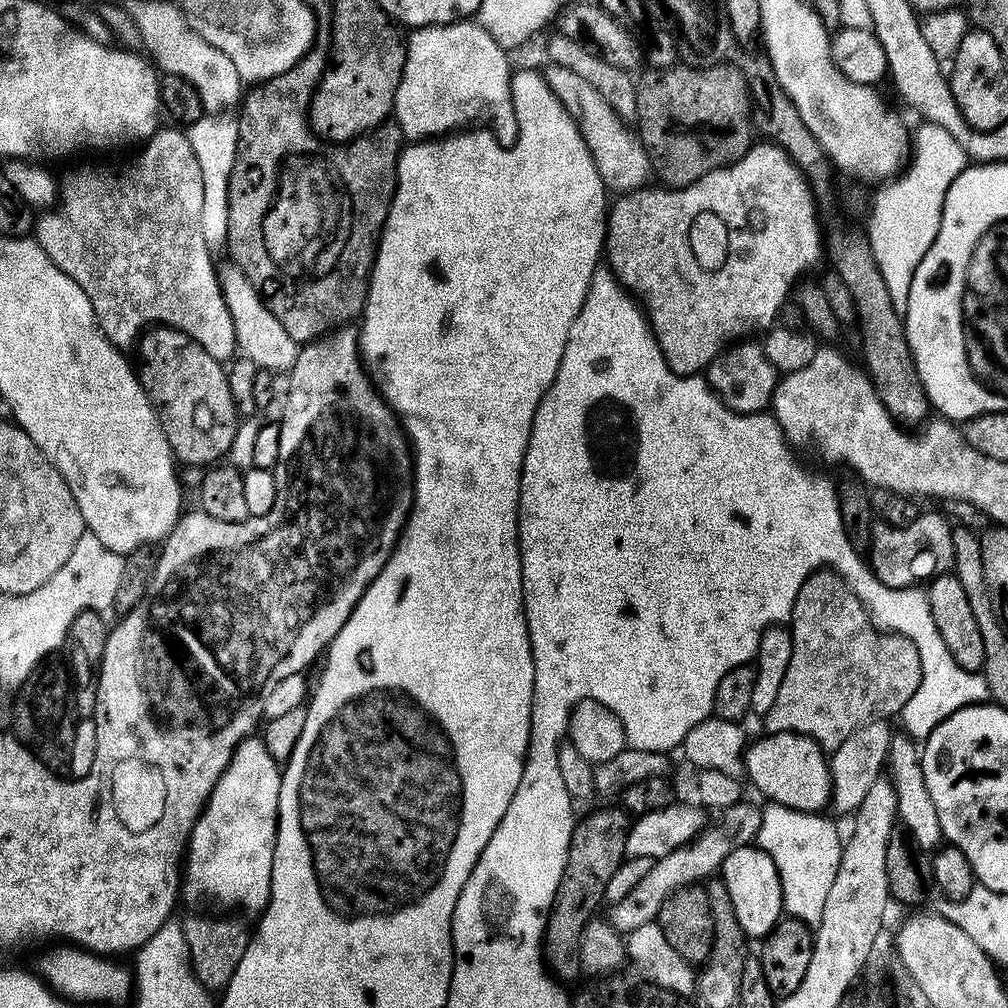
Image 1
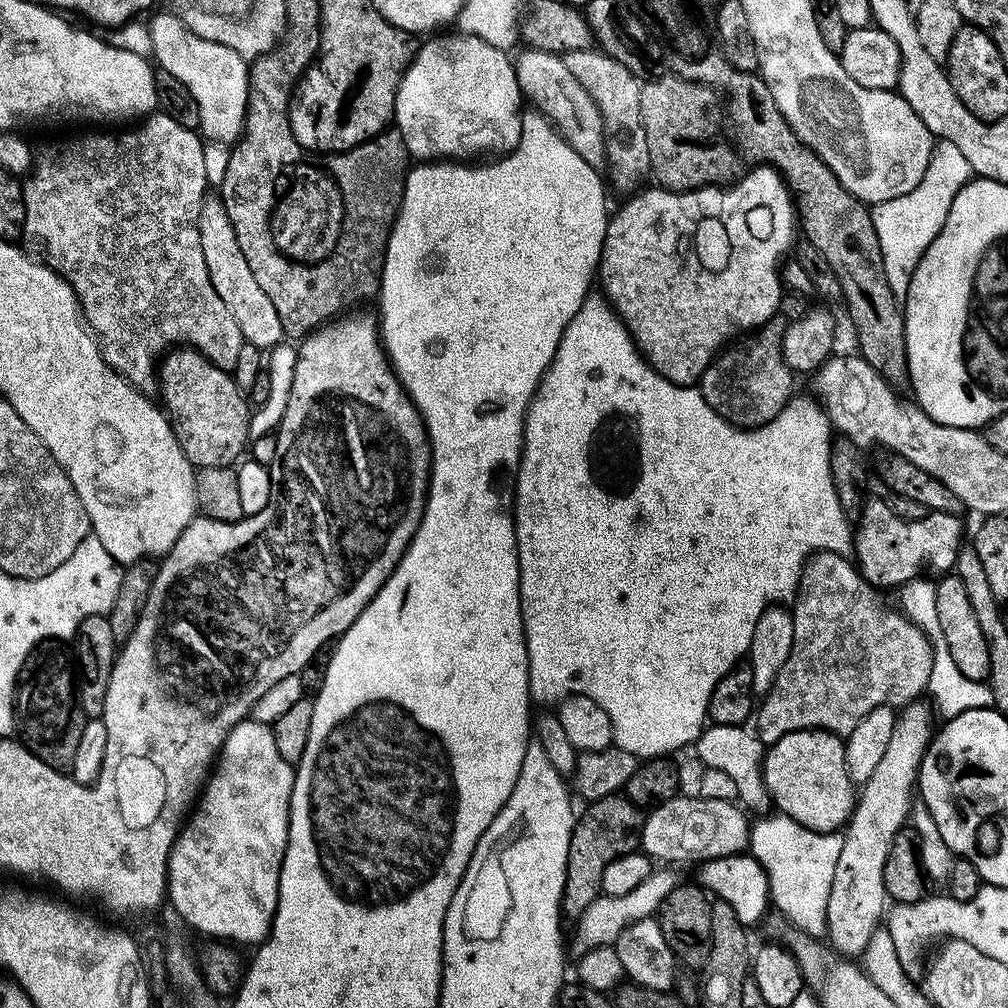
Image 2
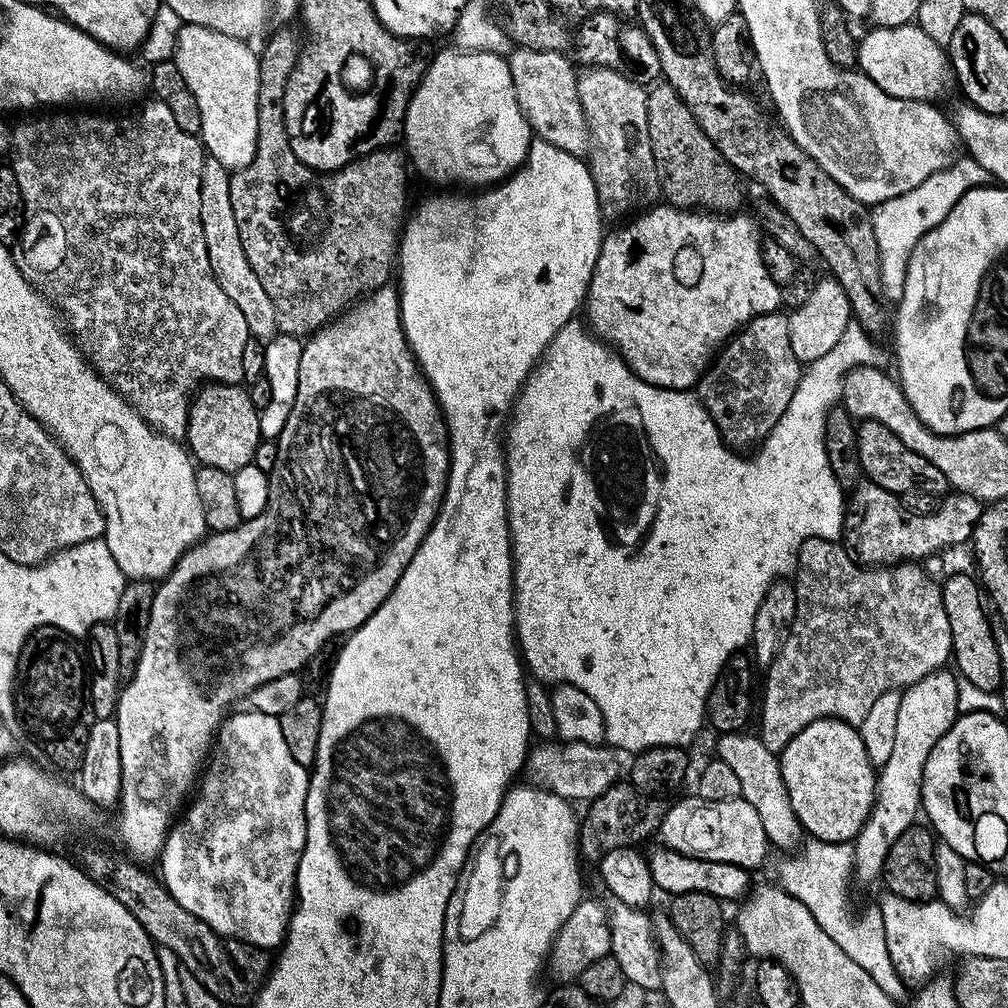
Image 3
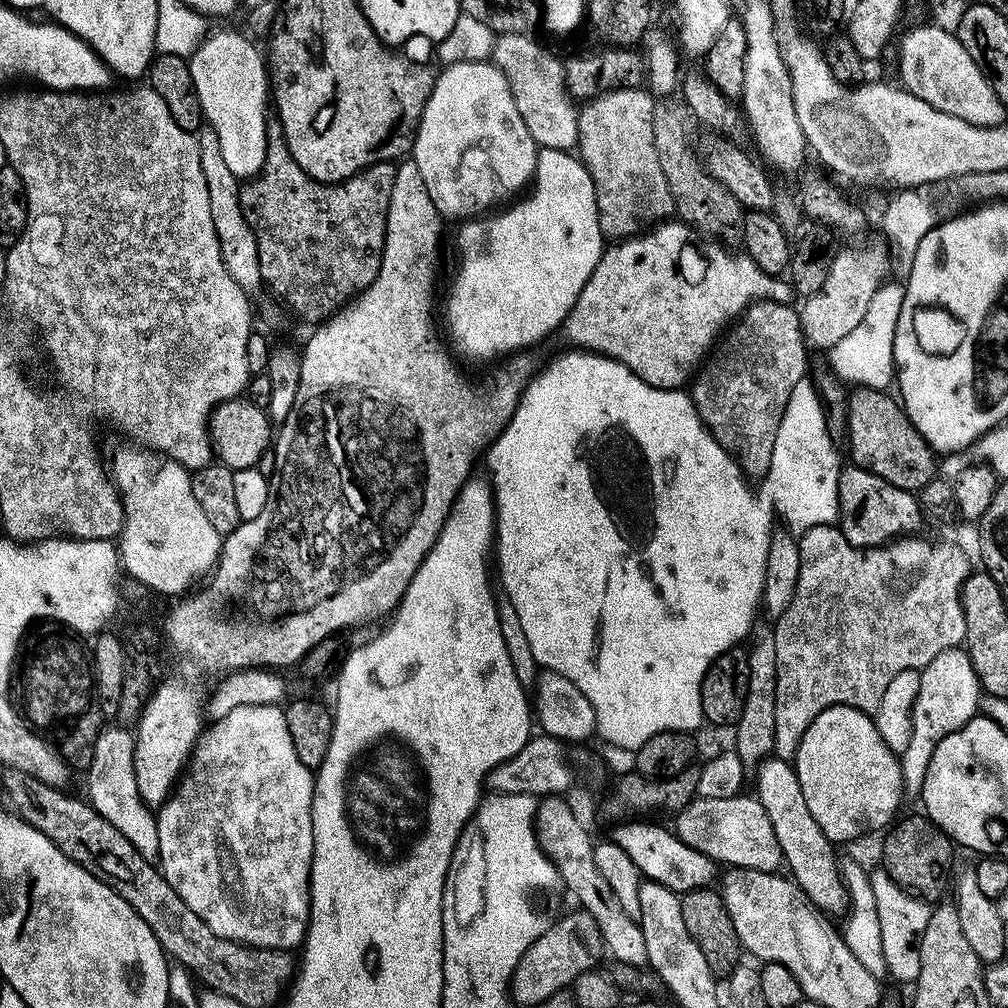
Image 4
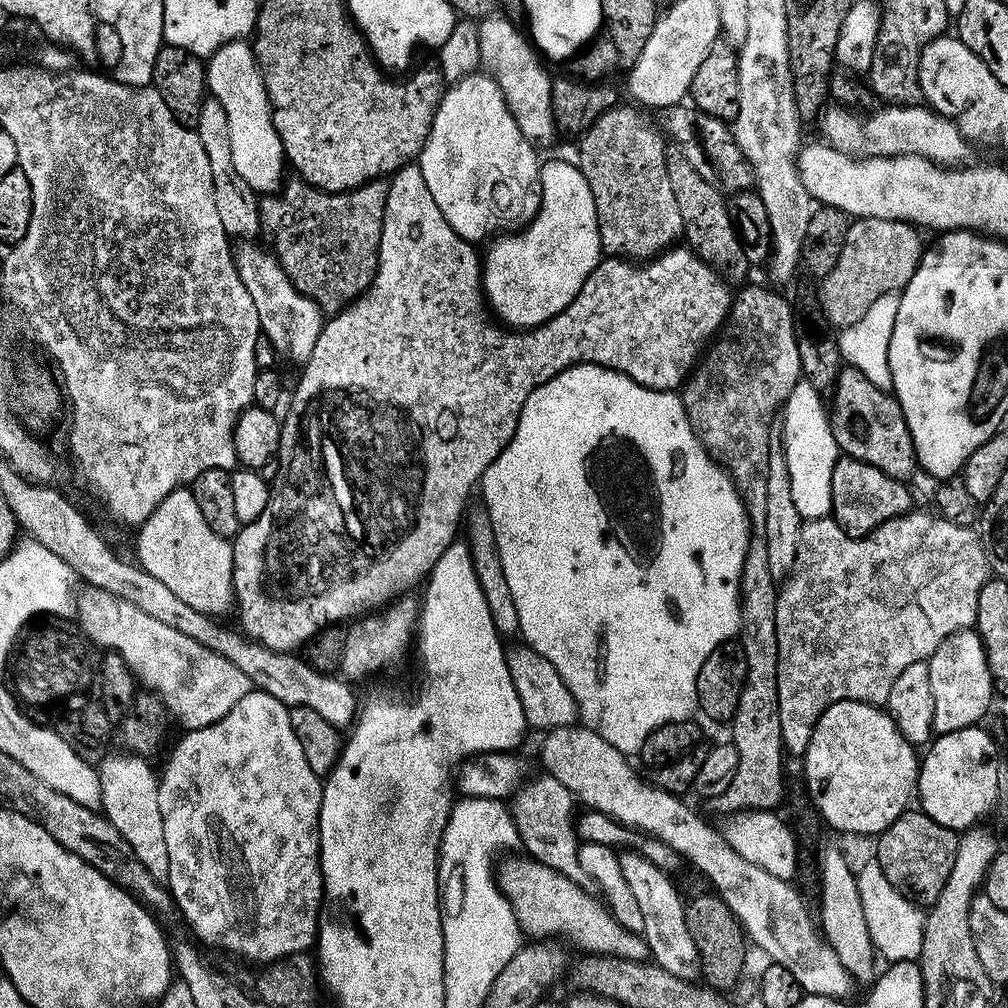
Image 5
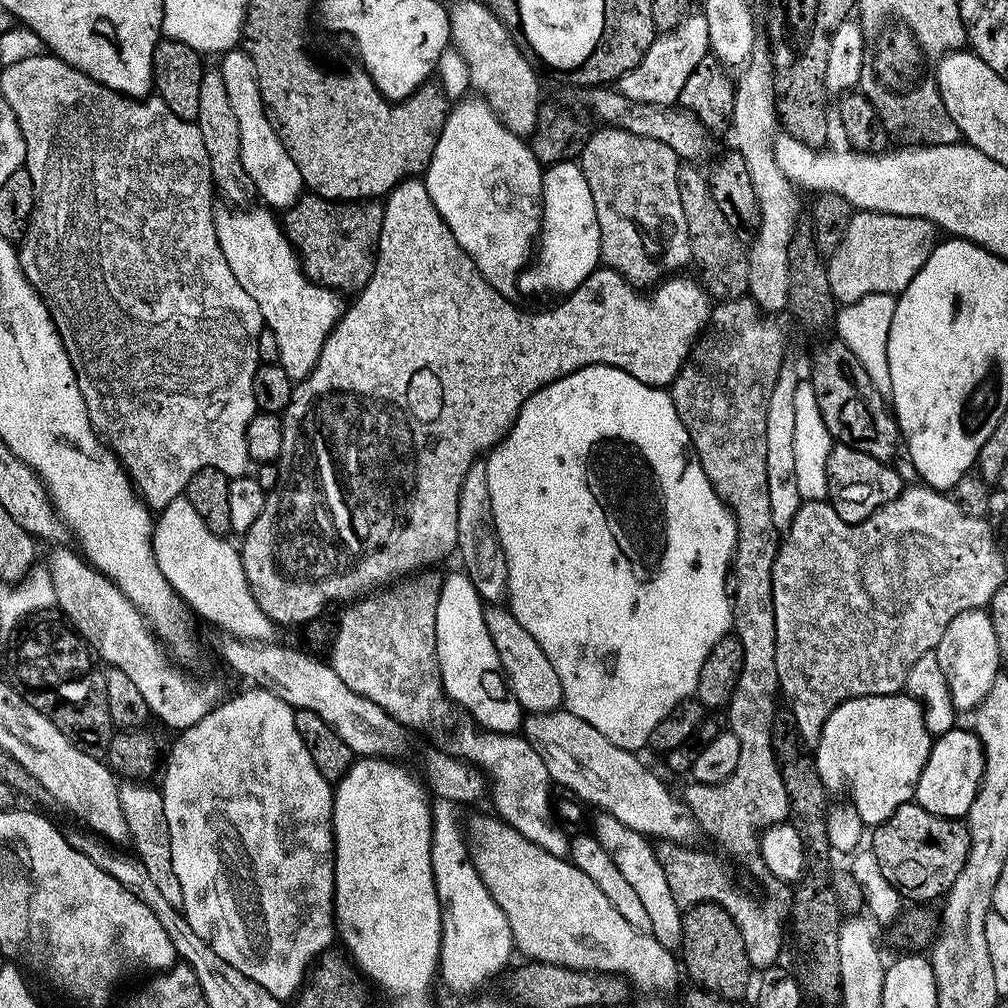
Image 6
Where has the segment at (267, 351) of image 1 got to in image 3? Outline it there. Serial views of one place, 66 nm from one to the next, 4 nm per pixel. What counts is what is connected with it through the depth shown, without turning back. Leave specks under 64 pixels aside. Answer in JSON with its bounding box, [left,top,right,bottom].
[199,155,277,340]

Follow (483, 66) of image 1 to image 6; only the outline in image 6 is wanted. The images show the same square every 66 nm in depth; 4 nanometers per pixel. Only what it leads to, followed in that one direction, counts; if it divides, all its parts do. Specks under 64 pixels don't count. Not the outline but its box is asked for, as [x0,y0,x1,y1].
[422,98,544,297]

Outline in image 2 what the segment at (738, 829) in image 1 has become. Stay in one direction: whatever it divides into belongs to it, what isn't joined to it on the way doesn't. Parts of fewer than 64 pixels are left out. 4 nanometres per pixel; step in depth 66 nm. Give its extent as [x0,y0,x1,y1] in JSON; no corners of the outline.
[572,866,678,957]

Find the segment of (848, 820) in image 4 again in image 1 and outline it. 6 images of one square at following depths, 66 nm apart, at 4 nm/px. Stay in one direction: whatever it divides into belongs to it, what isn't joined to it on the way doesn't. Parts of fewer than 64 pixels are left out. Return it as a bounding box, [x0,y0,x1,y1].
[743,732,831,813]

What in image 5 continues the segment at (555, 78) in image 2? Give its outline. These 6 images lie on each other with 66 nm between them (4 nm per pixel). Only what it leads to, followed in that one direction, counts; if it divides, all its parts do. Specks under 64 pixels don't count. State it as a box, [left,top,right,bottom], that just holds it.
[479,14,558,146]

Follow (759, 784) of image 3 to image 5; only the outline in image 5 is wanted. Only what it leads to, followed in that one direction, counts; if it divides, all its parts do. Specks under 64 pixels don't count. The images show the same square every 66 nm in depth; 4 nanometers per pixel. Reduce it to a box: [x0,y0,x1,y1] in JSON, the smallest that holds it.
[818,847,877,985]

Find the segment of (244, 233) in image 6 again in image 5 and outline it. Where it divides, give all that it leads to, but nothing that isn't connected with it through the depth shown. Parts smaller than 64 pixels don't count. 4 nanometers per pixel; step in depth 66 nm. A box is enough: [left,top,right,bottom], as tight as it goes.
[234,242,325,366]

